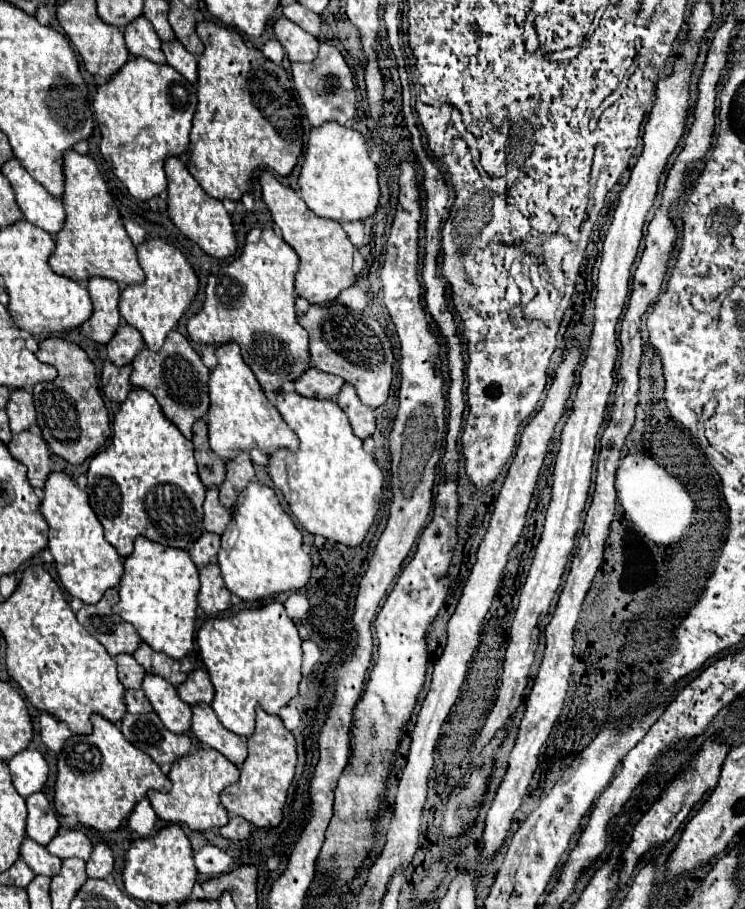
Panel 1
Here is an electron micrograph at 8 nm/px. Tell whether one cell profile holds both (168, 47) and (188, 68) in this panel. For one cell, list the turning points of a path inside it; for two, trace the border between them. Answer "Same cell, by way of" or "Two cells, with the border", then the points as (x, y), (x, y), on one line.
Same cell, by way of (175, 49), (181, 65)

